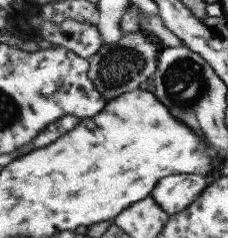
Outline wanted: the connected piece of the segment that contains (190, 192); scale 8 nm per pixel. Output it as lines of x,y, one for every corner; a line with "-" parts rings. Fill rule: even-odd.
176,174
163,177
150,192
157,205
168,216
184,211
206,187
206,179
200,174

